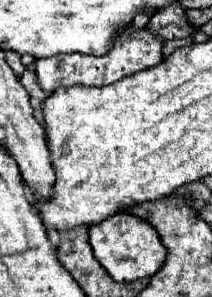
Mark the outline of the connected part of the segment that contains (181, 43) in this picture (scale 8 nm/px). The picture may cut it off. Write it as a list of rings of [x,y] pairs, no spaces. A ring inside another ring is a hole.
[[[186,37],[186,39],[174,39],[174,41],[166,41],[166,43],[164,43],[164,57],[168,57],[168,55],[172,55],[176,49],[186,47],[186,45],[192,45],[192,43],[194,43],[194,39],[192,39],[192,37]]]

